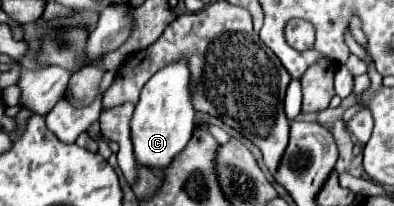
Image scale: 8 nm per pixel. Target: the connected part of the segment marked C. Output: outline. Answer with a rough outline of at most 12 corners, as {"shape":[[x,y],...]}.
{"shape":[[188,65],[160,69],[130,121],[140,167],[166,169],[192,139]]}

